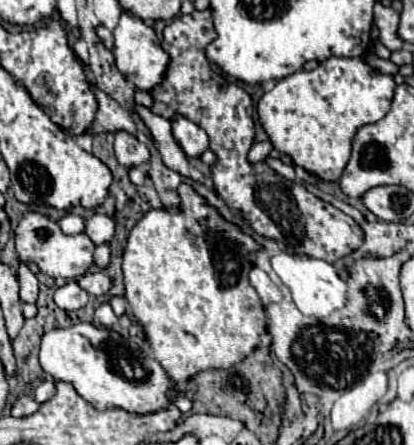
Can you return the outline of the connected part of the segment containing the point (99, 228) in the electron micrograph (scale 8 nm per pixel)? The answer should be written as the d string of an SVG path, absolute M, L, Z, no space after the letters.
M93 215L91 219L87 219L85 233L95 245L103 245L103 243L109 243L113 239L115 223L107 215Z

